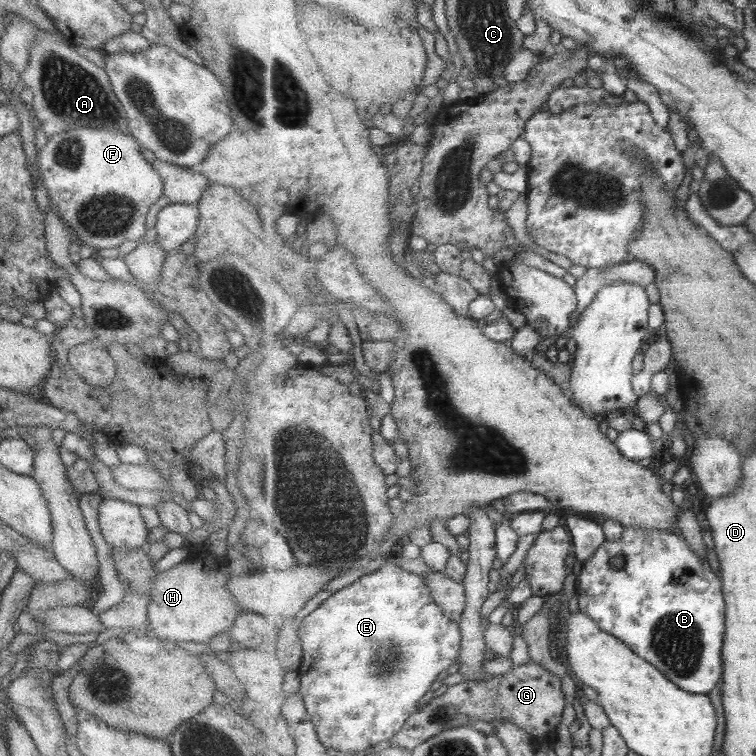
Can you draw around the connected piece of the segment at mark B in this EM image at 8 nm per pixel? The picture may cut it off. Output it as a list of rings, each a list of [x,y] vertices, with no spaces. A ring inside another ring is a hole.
[[[625,528],[624,539],[609,542],[583,563],[577,583],[580,609],[589,613],[606,632],[625,641],[634,652],[665,672],[670,680],[694,694],[714,692],[725,672],[725,636],[727,633],[727,600],[723,578],[718,576],[706,558],[698,556],[680,532]],[[623,555],[624,566],[613,568],[612,560]]]

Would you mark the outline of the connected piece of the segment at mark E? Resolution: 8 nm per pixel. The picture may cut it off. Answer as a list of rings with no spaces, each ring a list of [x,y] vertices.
[[[393,556],[388,557],[388,562],[381,569],[379,568],[371,575],[360,578],[360,580],[356,581],[356,584],[332,594],[329,599],[326,599],[319,606],[320,608],[314,614],[310,614],[304,620],[304,624],[301,623],[300,632],[305,642],[304,648],[308,664],[306,664],[306,660],[302,663],[300,674],[302,674],[302,680],[304,680],[301,690],[302,696],[306,698],[306,706],[312,720],[315,722],[320,741],[327,748],[333,748],[343,753],[350,753],[352,751],[369,753],[386,747],[402,730],[405,730],[408,720],[410,720],[411,716],[416,712],[416,708],[418,708],[418,702],[438,685],[444,672],[460,659],[463,646],[461,625],[454,621],[453,617],[448,616],[445,609],[437,603],[432,589],[430,589],[429,584],[426,582],[426,578],[404,570],[398,563],[398,559]]]

